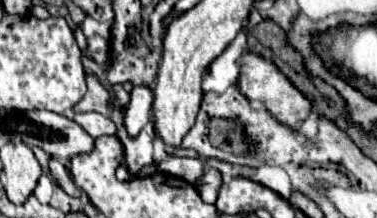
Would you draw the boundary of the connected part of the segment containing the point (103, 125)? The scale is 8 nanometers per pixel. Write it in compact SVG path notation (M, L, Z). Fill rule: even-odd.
M67 112L65 114L69 120L77 122L91 138L99 138L99 136L115 136L115 124L111 122L111 118L97 114L97 112L85 112L85 114L75 114L75 112Z

